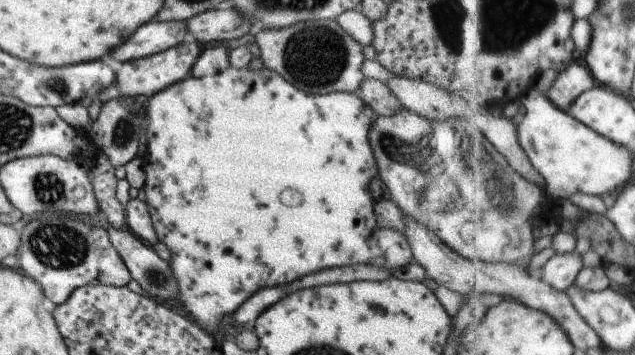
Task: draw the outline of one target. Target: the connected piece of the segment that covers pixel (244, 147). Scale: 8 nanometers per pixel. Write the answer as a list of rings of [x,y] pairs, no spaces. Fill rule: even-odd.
[[[229,67],[226,71],[211,77],[196,78],[191,75],[181,81],[168,85],[165,89],[154,93],[147,103],[147,129],[149,133],[145,137],[142,148],[142,169],[145,172],[143,190],[147,199],[150,220],[155,230],[158,241],[163,243],[171,252],[171,260],[168,264],[179,283],[179,301],[183,303],[185,311],[193,317],[193,321],[213,333],[217,319],[223,315],[229,315],[237,309],[237,305],[249,297],[253,291],[269,285],[281,285],[289,283],[293,279],[299,279],[307,273],[315,273],[319,269],[327,267],[341,267],[341,265],[355,265],[355,263],[367,263],[372,266],[385,267],[387,269],[401,269],[403,265],[413,262],[412,253],[406,237],[399,231],[380,226],[376,222],[374,214],[375,200],[367,189],[369,181],[377,177],[376,159],[371,155],[368,133],[376,118],[374,111],[366,106],[366,103],[356,92],[329,92],[326,94],[306,94],[303,90],[297,89],[291,82],[285,81],[281,74],[275,70],[268,70],[263,67],[253,70],[248,67],[241,69]],[[283,193],[297,193],[297,203],[283,201]],[[253,213],[263,213],[261,219],[251,219]]]

